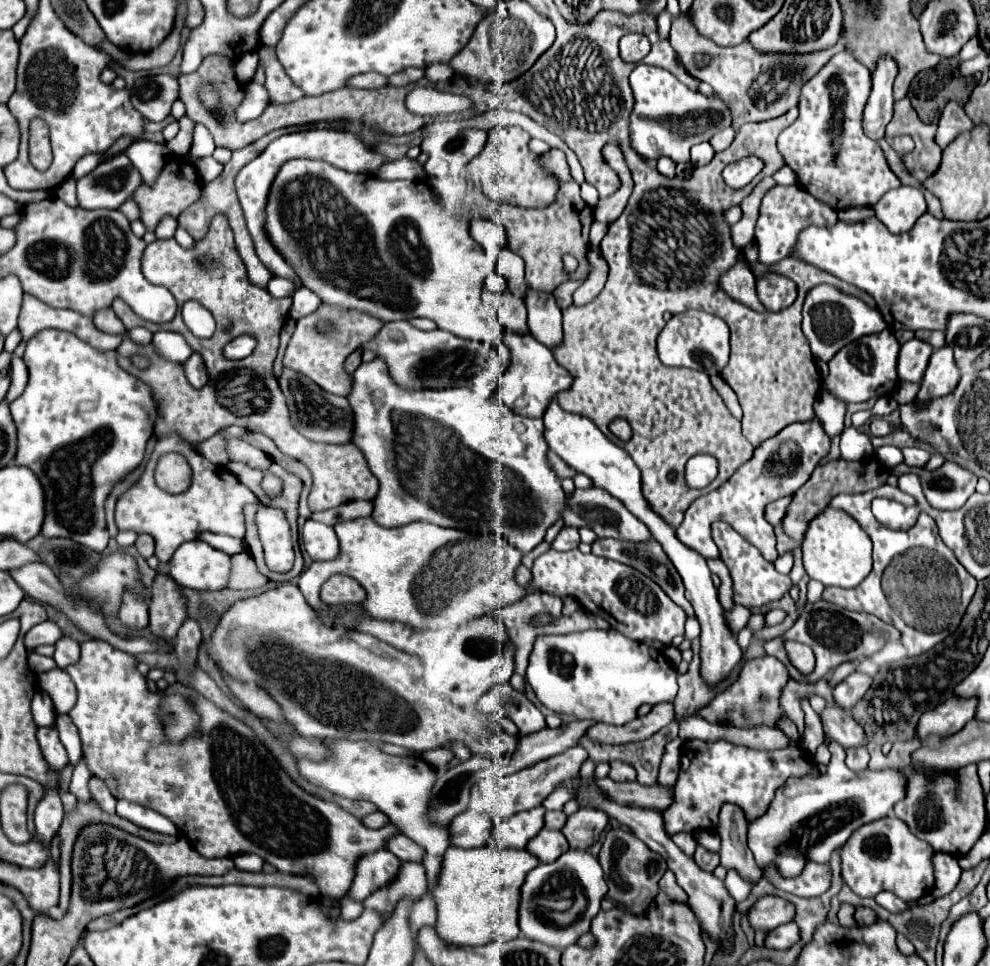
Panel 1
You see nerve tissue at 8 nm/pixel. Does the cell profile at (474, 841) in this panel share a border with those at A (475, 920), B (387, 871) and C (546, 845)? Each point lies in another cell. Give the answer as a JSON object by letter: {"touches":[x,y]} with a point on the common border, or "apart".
{"A":{"touches":[467,848]},"B":"apart","C":"apart"}

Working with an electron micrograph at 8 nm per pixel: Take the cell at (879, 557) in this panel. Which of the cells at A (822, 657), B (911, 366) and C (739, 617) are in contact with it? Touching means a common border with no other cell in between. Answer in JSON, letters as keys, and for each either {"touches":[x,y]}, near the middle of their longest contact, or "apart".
{"A":{"touches":[866,613]},"B":"apart","C":"apart"}

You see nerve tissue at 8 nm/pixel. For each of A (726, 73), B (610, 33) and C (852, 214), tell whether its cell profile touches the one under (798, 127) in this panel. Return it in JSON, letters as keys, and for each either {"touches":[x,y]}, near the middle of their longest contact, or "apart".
{"A":{"touches":[831,57]},"B":{"touches":[780,134]},"C":{"touches":[854,206]}}

